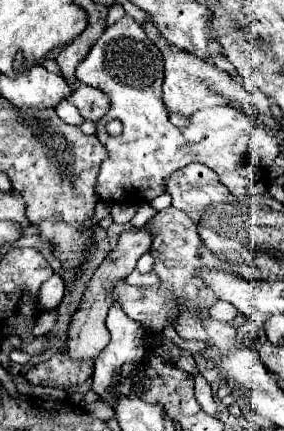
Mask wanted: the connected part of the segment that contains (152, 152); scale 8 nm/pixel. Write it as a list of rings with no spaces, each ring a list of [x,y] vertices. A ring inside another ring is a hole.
[[[123,16],[115,26],[109,26],[101,34],[99,42],[79,64],[75,76],[81,84],[99,88],[111,98],[111,110],[107,118],[97,122],[97,136],[109,152],[109,158],[105,158],[101,164],[97,178],[97,194],[103,202],[151,202],[165,192],[163,182],[177,168],[183,168],[191,162],[205,164],[217,172],[219,182],[227,186],[233,196],[255,196],[267,192],[265,182],[257,180],[245,156],[249,134],[253,130],[249,116],[237,112],[235,108],[213,108],[197,111],[184,128],[175,127],[169,122],[165,104],[161,100],[163,54],[131,16]],[[111,120],[121,120],[123,124],[123,134],[119,138],[109,136],[105,130]]]

